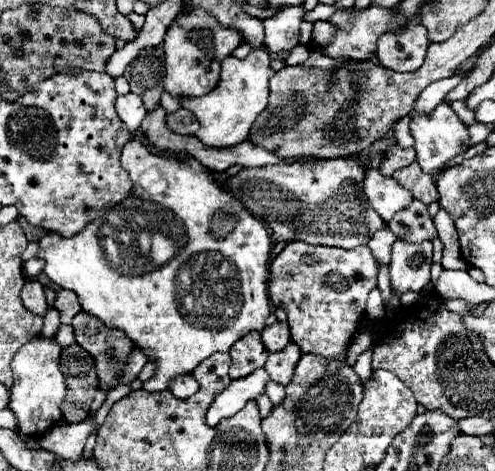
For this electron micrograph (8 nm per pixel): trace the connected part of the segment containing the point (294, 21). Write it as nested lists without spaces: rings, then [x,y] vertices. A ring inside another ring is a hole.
[[[286,7],[274,17],[264,19],[264,45],[270,53],[290,51],[298,45],[298,31],[304,13],[304,7]]]

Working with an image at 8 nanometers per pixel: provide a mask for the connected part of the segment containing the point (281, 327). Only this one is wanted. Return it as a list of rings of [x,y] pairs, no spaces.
[[[276,321],[274,325],[266,327],[266,331],[262,331],[260,335],[262,335],[262,343],[266,345],[266,349],[270,353],[282,351],[290,343],[290,327],[288,327],[286,321],[284,323]]]

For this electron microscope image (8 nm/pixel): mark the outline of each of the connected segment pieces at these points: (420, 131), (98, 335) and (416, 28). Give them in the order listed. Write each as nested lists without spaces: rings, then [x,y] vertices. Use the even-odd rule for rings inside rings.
[[[440,103],[434,111],[426,113],[426,115],[418,115],[416,111],[410,115],[412,121],[410,121],[410,131],[416,139],[414,143],[414,149],[418,153],[418,163],[420,167],[426,171],[426,173],[436,173],[446,161],[450,161],[452,157],[456,157],[458,153],[464,153],[466,147],[462,145],[464,141],[468,141],[468,131],[466,131],[466,125],[458,119],[458,115],[452,111],[450,105],[446,103]]]
[[[84,311],[72,319],[72,327],[76,343],[96,361],[100,389],[110,391],[118,385],[118,373],[122,371],[128,353],[134,349],[132,341],[122,331],[104,327],[98,317]]]
[[[410,21],[400,33],[386,33],[378,39],[378,59],[394,71],[416,71],[424,63],[428,45],[426,27]]]

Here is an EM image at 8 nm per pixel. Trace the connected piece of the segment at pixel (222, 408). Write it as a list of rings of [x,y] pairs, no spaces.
[[[266,369],[252,371],[250,375],[232,381],[224,391],[220,391],[214,397],[212,405],[208,407],[208,413],[206,413],[208,425],[214,427],[220,423],[220,419],[238,413],[246,405],[246,401],[256,399],[260,393],[264,393],[264,385],[268,381],[270,381],[270,377],[268,377]]]

